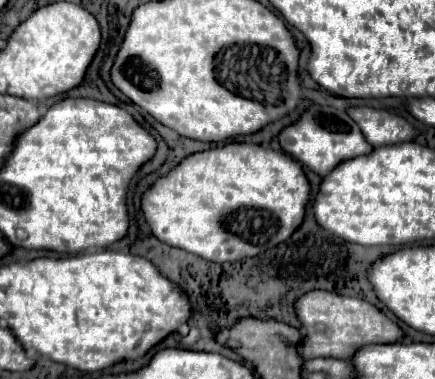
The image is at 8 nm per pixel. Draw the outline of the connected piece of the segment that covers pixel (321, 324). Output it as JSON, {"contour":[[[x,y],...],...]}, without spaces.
{"contour":[[[312,290],[300,296],[294,302],[294,310],[296,310],[296,318],[302,324],[300,330],[304,334],[302,338],[304,342],[298,344],[298,350],[300,356],[304,358],[332,356],[346,360],[352,356],[356,348],[364,344],[388,344],[388,342],[398,342],[404,336],[402,330],[372,304],[328,290]]]}

